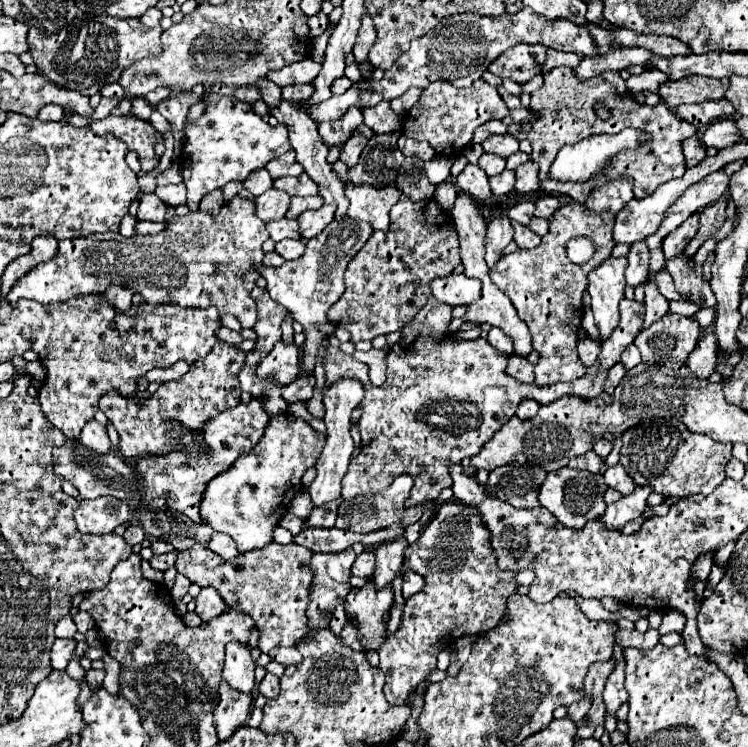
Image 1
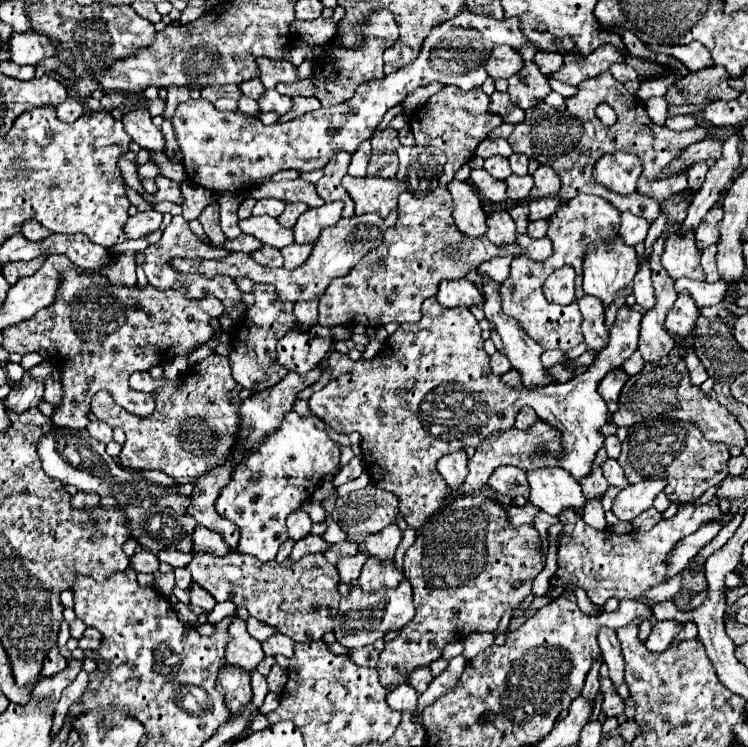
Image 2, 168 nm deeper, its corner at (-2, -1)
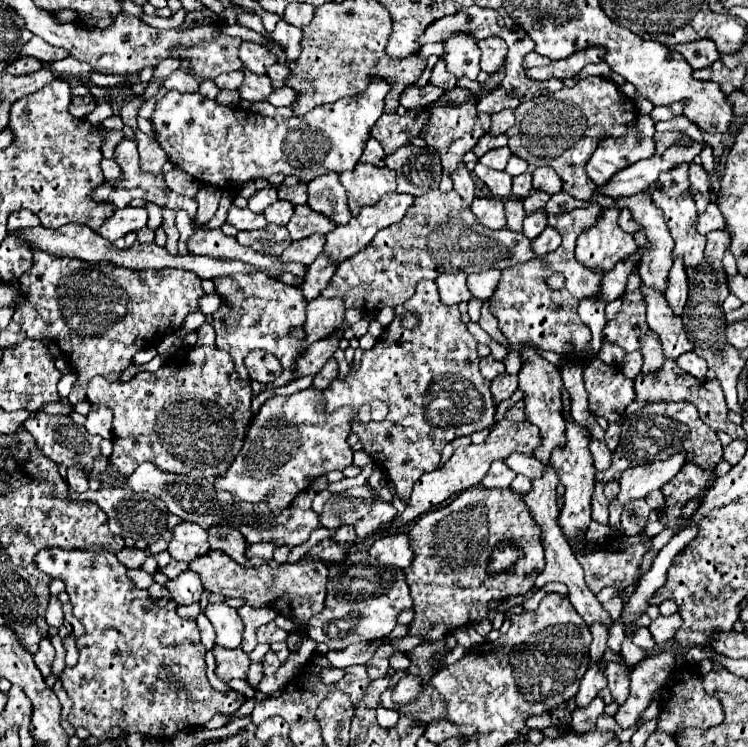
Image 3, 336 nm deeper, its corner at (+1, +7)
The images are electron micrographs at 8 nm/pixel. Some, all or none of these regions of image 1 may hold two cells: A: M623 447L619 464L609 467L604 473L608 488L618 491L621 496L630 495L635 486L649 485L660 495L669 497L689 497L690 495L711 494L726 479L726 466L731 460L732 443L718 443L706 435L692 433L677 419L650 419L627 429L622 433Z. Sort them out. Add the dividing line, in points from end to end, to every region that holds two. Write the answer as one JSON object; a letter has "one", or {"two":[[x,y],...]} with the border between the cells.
{"A":{"two":[[619,463],[628,474],[636,485]]}}

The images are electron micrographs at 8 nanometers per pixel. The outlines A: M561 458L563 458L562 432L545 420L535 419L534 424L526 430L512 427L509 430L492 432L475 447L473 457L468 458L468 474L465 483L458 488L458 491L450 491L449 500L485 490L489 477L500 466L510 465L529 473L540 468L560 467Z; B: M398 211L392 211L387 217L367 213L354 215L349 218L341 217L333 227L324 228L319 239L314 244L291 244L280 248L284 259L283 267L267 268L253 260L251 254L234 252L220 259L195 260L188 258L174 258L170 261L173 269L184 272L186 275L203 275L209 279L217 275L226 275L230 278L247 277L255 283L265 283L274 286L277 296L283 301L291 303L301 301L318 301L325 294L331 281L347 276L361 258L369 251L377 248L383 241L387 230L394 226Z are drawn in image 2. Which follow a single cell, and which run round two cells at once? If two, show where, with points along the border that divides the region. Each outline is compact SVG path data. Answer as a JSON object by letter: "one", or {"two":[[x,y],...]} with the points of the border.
{"A":"one","B":{"two":[[313,244],[307,258],[299,266],[292,269],[283,267]]}}

